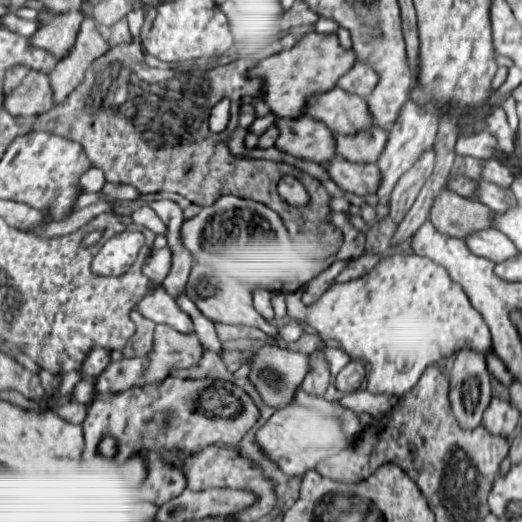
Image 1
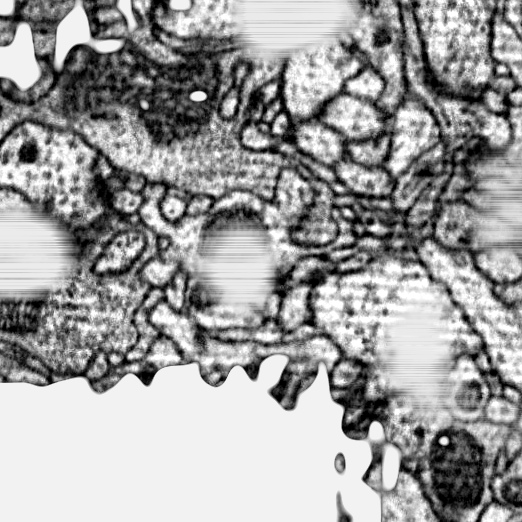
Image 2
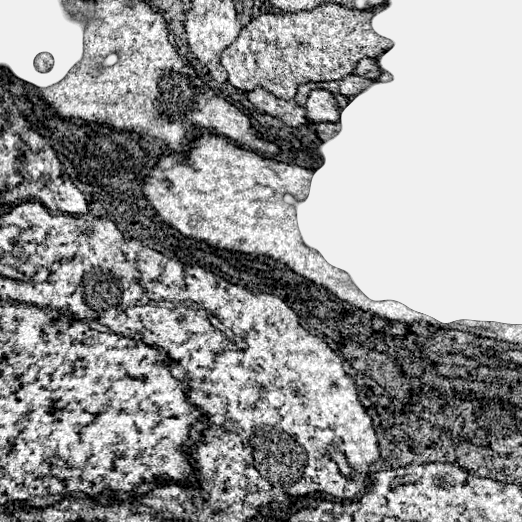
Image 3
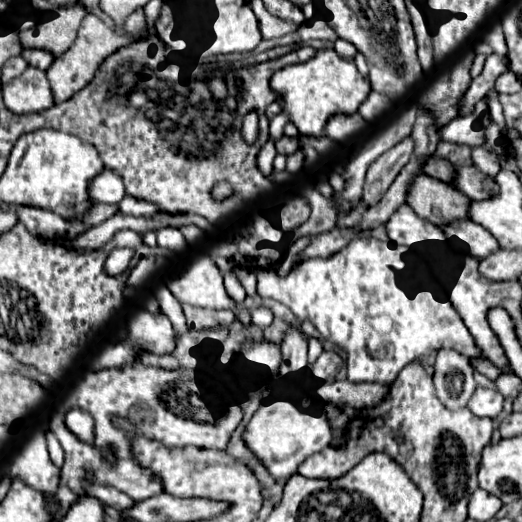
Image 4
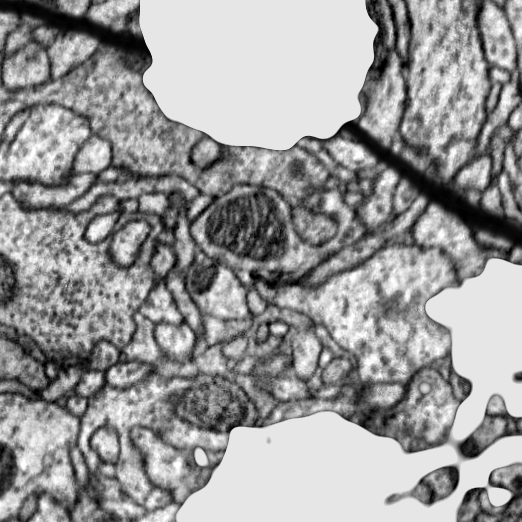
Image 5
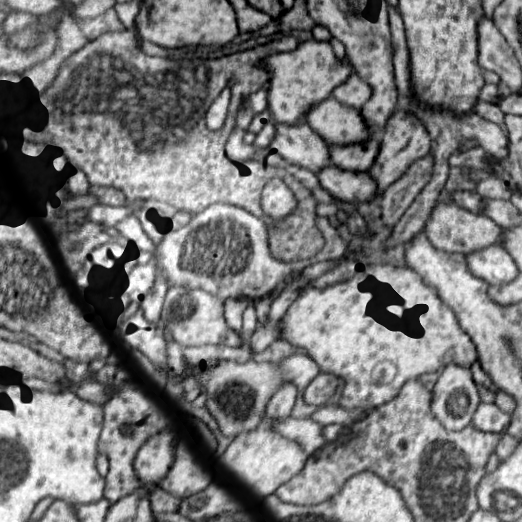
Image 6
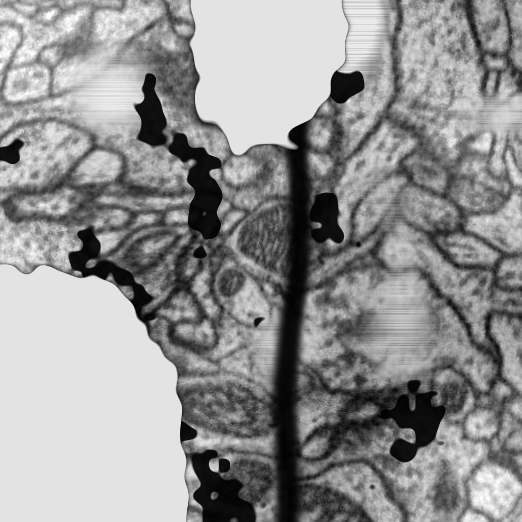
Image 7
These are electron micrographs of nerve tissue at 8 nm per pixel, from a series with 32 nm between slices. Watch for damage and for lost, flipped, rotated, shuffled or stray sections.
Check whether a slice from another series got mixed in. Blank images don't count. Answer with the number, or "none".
3

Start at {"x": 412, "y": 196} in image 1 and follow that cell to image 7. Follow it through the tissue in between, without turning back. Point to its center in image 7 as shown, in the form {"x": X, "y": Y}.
{"x": 373, "y": 208}

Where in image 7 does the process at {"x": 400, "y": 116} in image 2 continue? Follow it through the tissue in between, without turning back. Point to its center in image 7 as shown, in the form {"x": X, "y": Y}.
{"x": 392, "y": 143}

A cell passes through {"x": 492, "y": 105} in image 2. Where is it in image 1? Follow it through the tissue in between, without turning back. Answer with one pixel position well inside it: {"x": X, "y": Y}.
{"x": 510, "y": 104}

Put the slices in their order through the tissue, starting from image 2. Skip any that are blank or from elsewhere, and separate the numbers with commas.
2, 6, 1, 4, 5, 7

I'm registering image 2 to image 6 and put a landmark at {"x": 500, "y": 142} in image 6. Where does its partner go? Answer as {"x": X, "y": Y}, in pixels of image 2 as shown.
{"x": 507, "y": 137}

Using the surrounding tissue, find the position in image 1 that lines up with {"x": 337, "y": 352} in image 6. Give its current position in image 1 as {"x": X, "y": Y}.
{"x": 366, "y": 340}

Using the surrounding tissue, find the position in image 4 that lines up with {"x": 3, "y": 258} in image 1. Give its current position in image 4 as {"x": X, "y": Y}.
{"x": 30, "y": 277}

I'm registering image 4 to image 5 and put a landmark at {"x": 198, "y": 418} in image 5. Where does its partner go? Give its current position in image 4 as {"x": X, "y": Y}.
{"x": 181, "y": 410}

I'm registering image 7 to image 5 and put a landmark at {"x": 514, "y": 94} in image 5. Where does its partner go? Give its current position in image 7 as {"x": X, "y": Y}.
{"x": 512, "y": 80}

